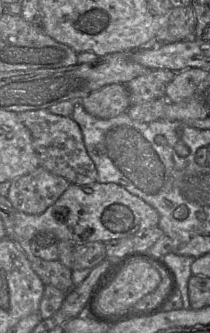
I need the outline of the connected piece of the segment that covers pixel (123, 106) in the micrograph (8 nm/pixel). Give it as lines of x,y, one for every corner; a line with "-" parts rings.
109,84
90,93
80,103
92,116
110,119
127,113
130,107
129,92
124,84

